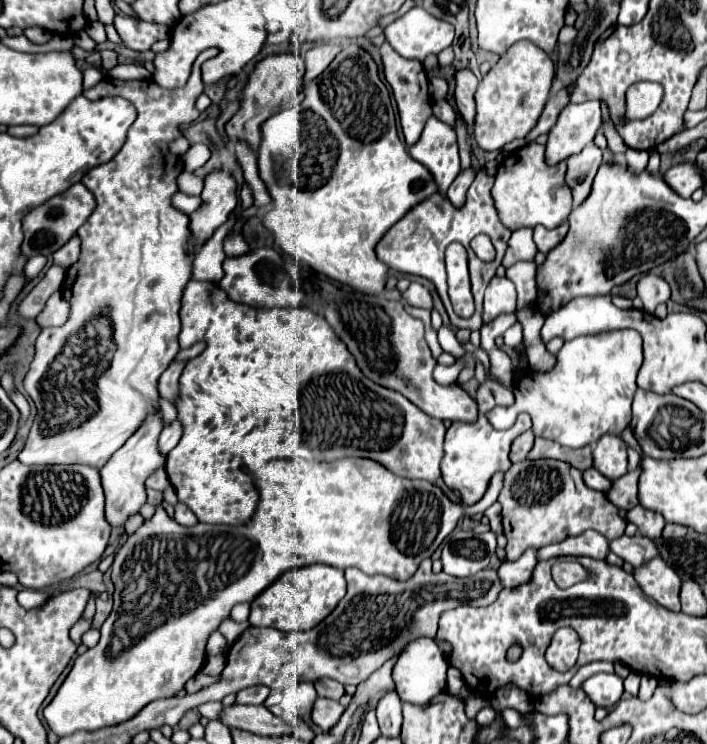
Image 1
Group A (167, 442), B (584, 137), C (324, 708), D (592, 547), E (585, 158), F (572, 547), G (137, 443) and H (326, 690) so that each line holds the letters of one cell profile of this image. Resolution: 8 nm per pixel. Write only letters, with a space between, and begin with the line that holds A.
A
B
C
D F
E
G
H

